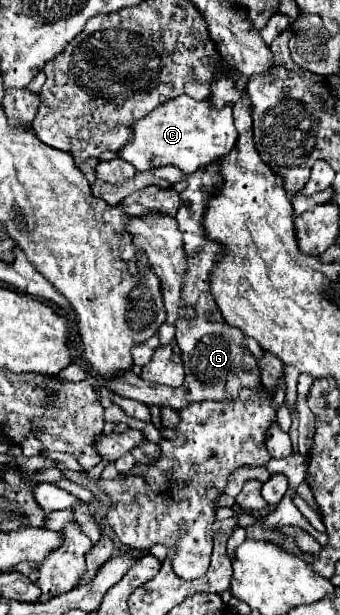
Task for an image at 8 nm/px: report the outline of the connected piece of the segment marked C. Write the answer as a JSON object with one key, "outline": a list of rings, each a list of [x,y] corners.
{"outline":[[[178,96],[152,110],[148,116],[134,124],[134,140],[120,148],[118,156],[138,170],[150,170],[160,166],[176,166],[182,172],[196,172],[200,166],[218,162],[238,142],[238,130],[232,118],[232,106],[222,110],[212,108],[210,100],[194,100],[190,96]]]}

